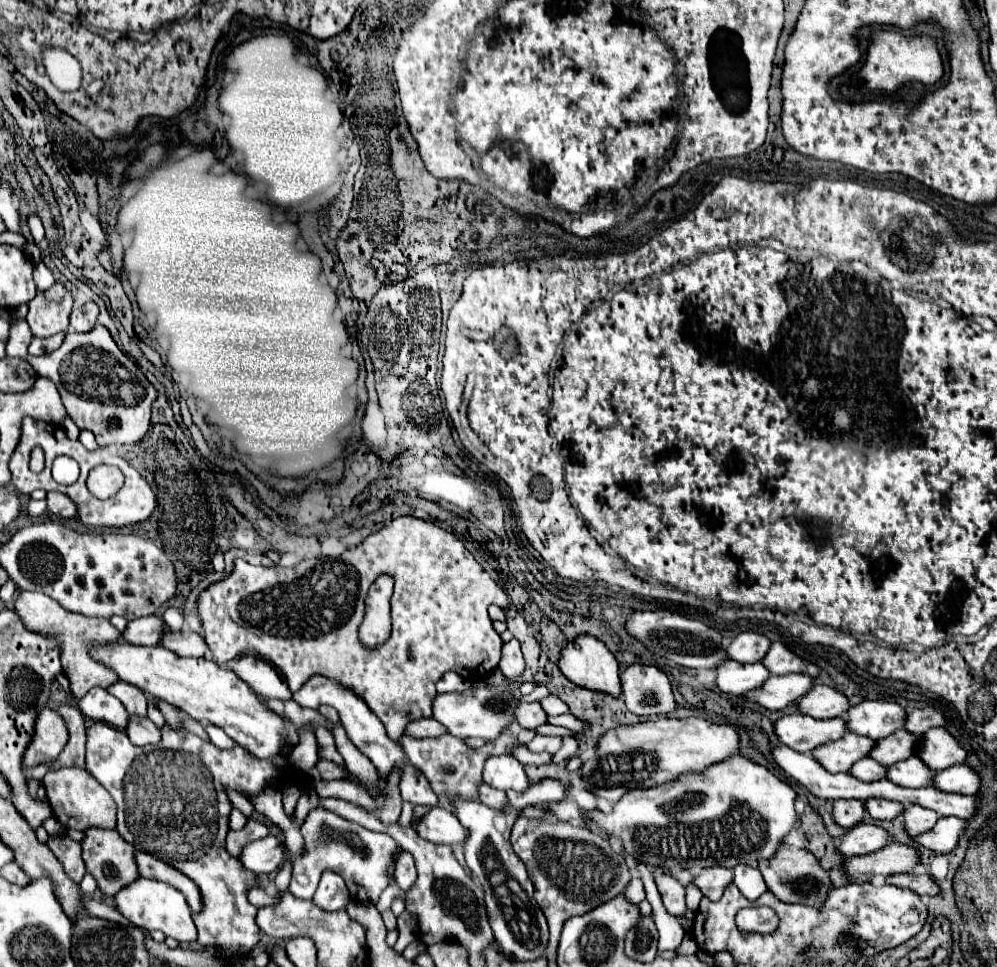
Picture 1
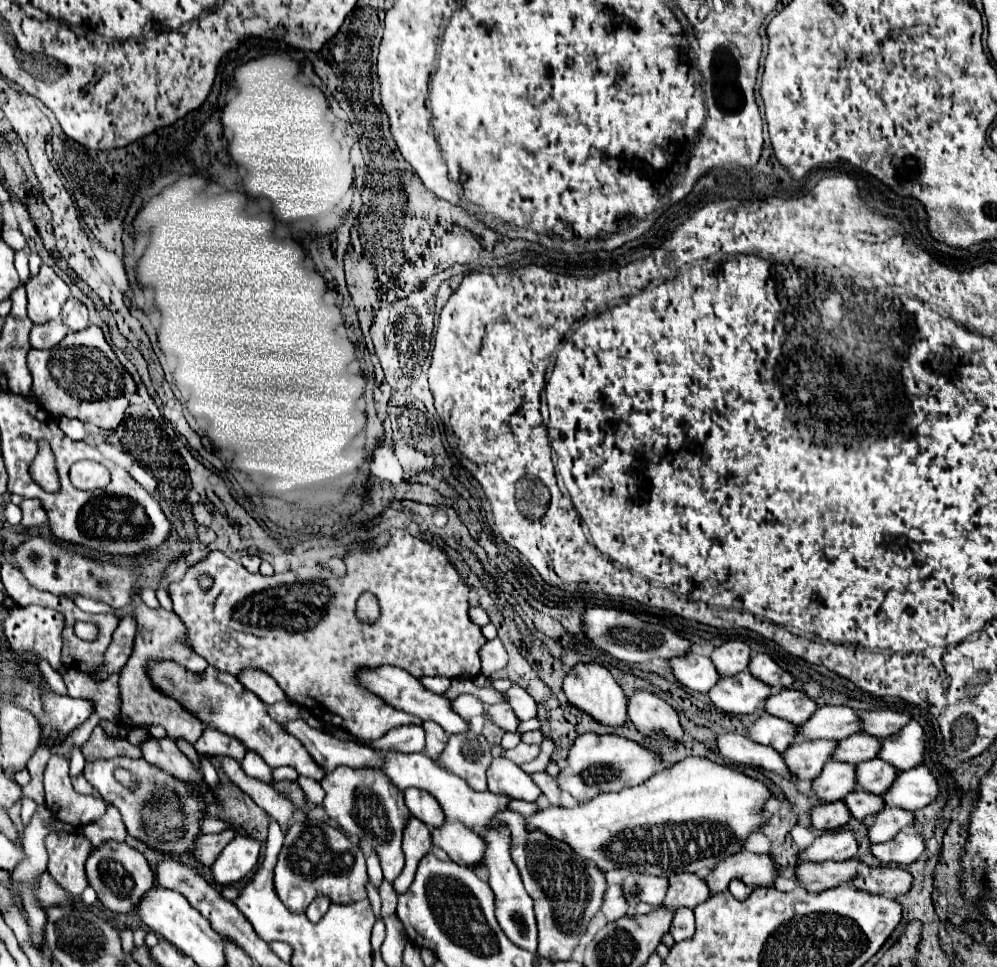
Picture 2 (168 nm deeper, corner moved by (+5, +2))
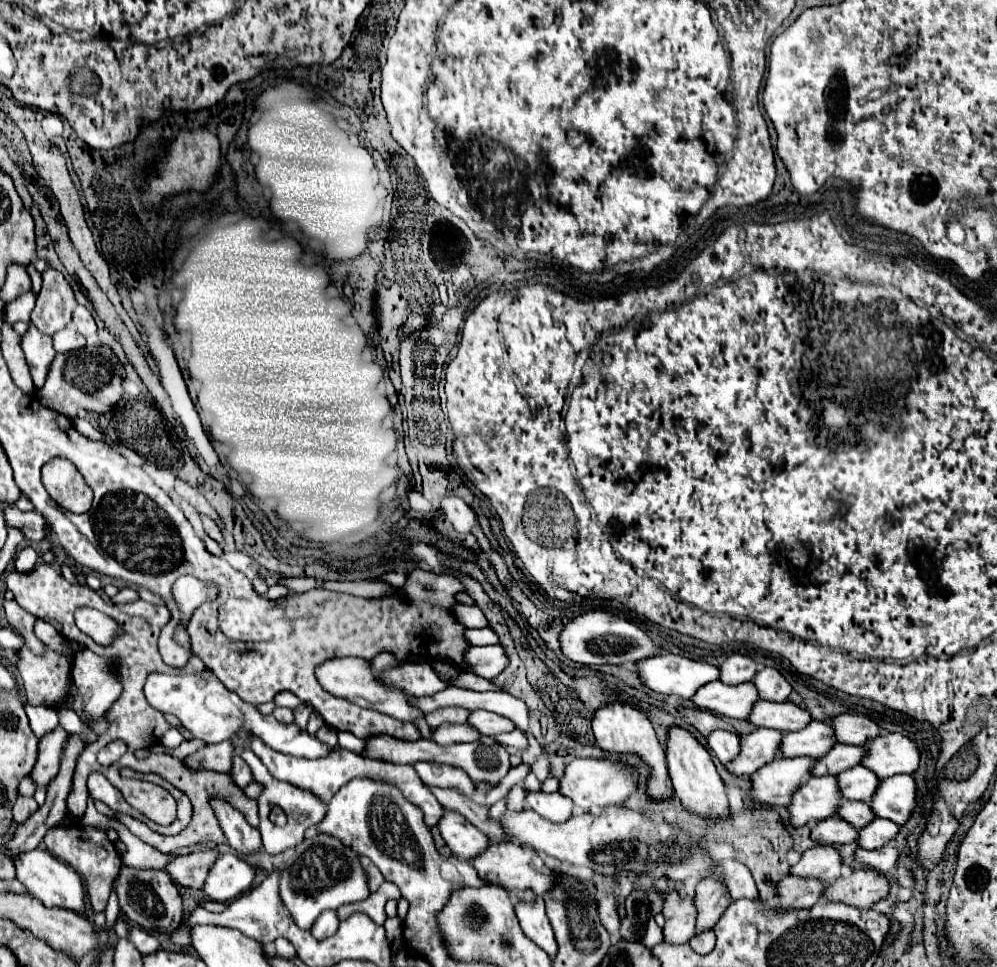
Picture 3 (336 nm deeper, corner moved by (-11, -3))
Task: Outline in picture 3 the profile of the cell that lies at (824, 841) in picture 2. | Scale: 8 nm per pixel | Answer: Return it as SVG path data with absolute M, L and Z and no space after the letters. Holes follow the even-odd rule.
M814 845L804 851L802 859L790 869L792 875L800 877L818 877L822 881L836 881L842 873L842 857L836 847Z

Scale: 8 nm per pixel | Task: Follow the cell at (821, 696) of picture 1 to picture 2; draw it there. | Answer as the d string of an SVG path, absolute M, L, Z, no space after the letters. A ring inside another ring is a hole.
M780 690L778 694L772 694L764 700L762 710L770 716L782 718L790 724L804 724L804 720L808 720L808 716L812 716L812 710L816 710L818 706L804 694L798 690Z

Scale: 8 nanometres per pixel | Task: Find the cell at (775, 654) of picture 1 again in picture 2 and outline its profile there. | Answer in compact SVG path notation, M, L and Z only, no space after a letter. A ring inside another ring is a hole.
M756 654L752 660L750 660L750 666L748 666L750 674L768 684L772 690L782 690L782 688L788 688L792 682L794 682L794 676L788 674L786 670L782 670L770 656L766 654Z

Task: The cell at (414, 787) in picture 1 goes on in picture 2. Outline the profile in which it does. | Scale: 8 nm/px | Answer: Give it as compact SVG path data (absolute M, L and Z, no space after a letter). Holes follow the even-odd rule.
M406 788L404 798L408 804L408 810L414 818L422 820L430 830L440 828L446 822L446 816L434 796L428 796L428 792L420 792L416 788Z

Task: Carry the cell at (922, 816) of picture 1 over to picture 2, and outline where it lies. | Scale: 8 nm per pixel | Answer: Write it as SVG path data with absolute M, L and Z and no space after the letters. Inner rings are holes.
M884 808L876 814L874 822L868 826L868 840L872 834L870 844L880 844L886 840L892 840L896 832L906 830L912 824L914 816L910 812L904 812L902 808Z

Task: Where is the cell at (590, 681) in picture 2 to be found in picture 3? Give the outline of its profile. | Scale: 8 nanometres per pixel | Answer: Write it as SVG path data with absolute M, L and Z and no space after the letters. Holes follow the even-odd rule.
M606 703L592 717L592 729L596 737L596 745L608 753L638 753L652 769L652 777L648 781L648 793L652 799L668 799L672 797L672 785L668 785L668 769L666 769L666 755L664 749L654 733L652 723L648 717L632 705L622 703Z

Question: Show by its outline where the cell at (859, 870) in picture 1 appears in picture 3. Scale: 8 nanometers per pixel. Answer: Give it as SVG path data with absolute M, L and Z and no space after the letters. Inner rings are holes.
M784 877L778 887L776 893L780 897L778 907L782 909L810 909L822 895L822 891L826 889L824 881L816 881L814 877Z

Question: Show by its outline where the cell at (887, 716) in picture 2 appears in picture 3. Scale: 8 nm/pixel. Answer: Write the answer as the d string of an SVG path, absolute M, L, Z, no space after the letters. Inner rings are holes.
M838 715L832 719L832 725L836 727L840 743L852 743L852 745L864 745L868 739L874 739L882 733L880 725L866 715Z

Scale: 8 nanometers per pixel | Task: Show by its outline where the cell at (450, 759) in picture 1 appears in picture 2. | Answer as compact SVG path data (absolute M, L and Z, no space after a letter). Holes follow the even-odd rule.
M424 722L424 730L426 730L428 756L436 760L436 756L440 756L440 748L444 748L444 740L448 738L448 734L438 724L432 724L432 722Z

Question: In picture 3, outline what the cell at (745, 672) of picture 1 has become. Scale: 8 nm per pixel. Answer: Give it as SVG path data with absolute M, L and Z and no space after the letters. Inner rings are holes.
M662 653L638 663L638 673L642 681L664 695L680 695L690 699L696 689L704 687L708 681L720 679L720 669L712 663L692 661L682 655Z

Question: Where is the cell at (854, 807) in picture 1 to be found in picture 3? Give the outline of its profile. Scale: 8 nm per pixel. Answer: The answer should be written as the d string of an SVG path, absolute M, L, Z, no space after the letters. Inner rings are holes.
M828 817L812 829L812 839L822 845L844 845L858 837L858 829L840 817Z

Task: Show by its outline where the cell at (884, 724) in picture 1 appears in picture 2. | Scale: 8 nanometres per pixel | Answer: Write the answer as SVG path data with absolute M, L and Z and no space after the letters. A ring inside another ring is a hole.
M848 706L818 708L802 726L798 726L798 740L842 740L860 732L860 718Z

